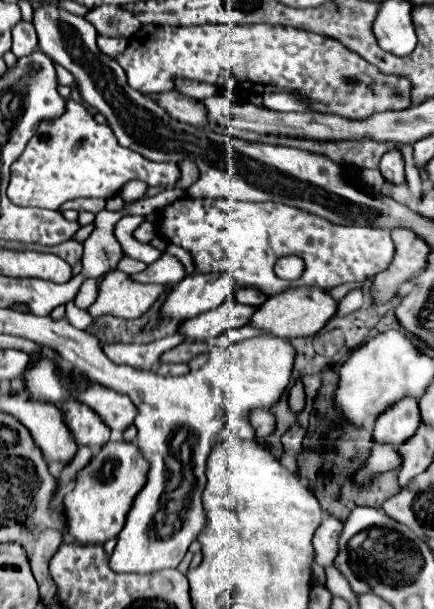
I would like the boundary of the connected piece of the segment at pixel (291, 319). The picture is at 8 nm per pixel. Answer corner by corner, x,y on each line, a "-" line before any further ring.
292,288
270,296
262,306
256,308
248,326
262,330
264,334
278,336
284,340
308,338
324,328
324,324
336,314
336,302
320,288

